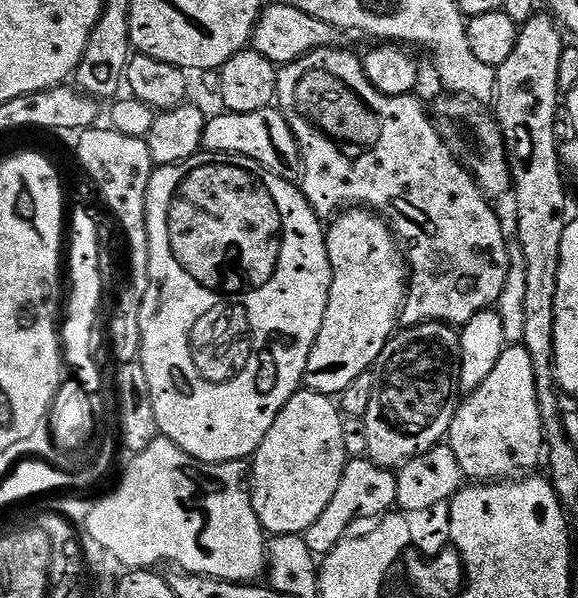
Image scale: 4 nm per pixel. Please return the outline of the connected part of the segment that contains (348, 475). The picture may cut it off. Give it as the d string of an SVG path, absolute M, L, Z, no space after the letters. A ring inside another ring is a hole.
M350 458L346 461L346 469L340 478L340 487L336 490L332 502L328 502L324 514L308 526L304 533L308 542L308 550L312 550L315 557L324 558L332 549L347 539L350 527L357 520L377 521L387 515L398 502L398 477L389 468L382 468L368 458Z

